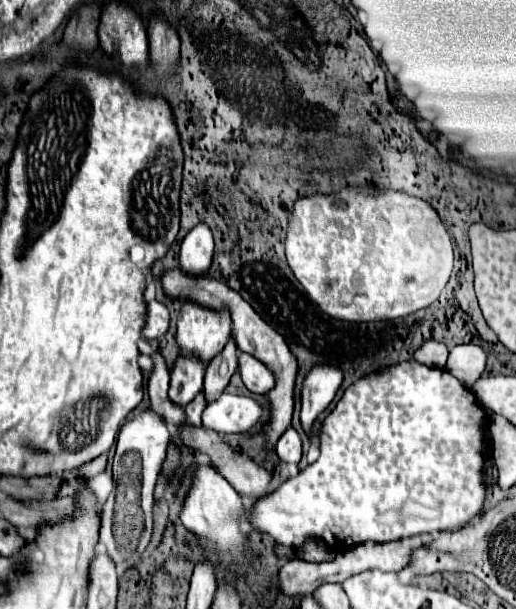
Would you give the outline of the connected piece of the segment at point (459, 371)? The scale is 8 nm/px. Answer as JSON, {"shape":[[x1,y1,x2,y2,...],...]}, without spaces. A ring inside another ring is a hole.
{"shape":[[456,345,450,349,446,371,452,373,466,389,474,385,474,381,484,373,486,369,486,351,478,345]]}

